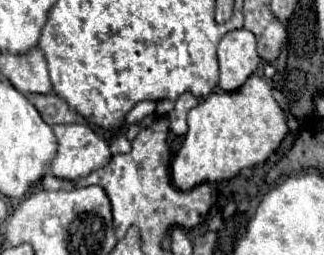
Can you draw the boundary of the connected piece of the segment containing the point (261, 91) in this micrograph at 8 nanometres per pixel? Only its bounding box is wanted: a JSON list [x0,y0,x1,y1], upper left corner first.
[171,76,289,190]

